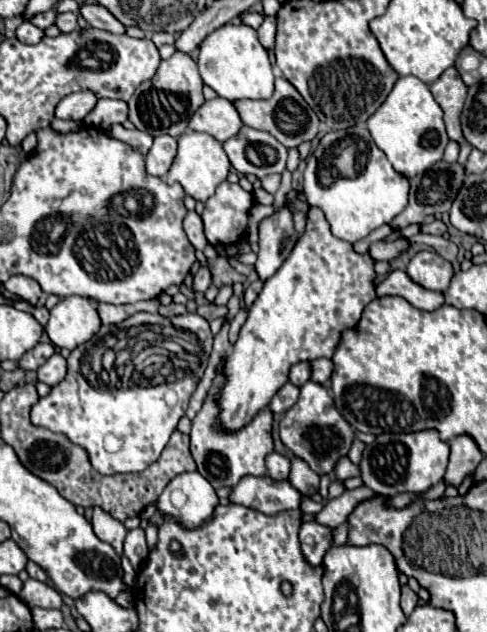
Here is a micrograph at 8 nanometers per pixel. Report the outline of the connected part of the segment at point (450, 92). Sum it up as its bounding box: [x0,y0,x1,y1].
[429,67,471,165]

